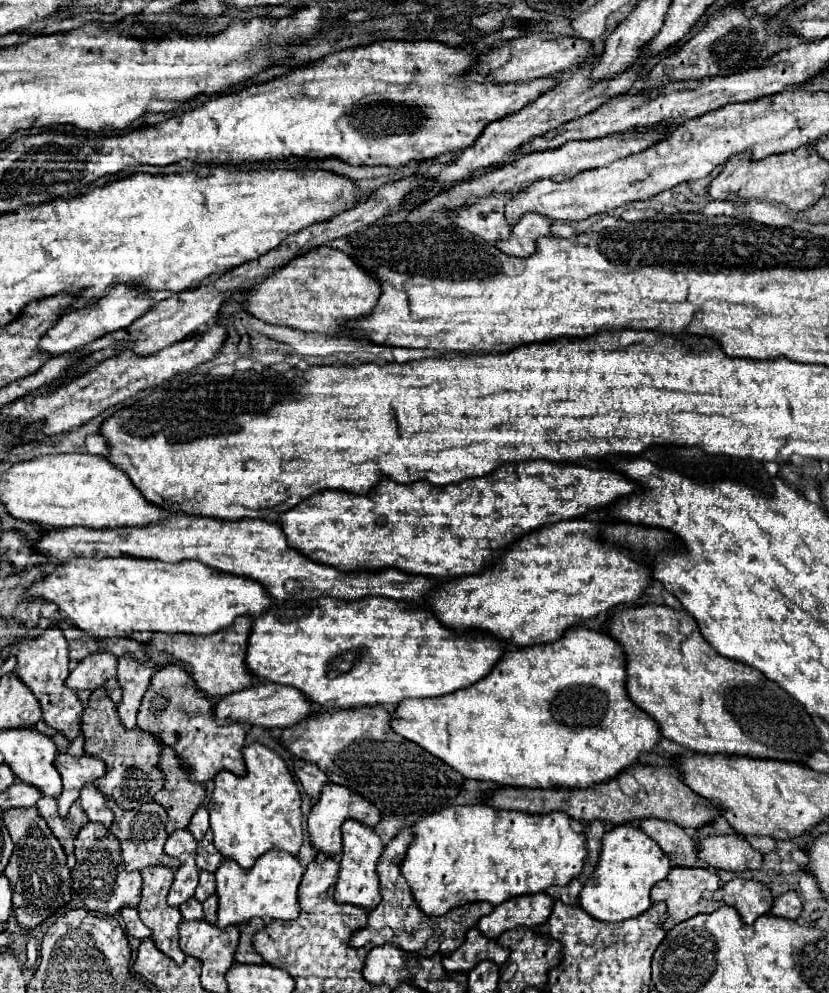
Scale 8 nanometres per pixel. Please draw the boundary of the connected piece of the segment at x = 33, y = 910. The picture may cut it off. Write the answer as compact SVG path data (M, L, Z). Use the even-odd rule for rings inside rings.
M13 808L3 816L5 828L9 830L15 852L5 868L5 876L9 878L13 890L13 914L17 926L33 934L33 930L43 924L51 914L71 902L71 872L65 864L65 852L53 832L47 828L45 820L39 816L37 808ZM19 854L25 854L19 858Z

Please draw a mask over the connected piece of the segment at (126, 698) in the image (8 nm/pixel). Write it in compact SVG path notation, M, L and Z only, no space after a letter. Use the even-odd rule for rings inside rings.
M125 656L119 660L117 666L117 682L123 688L123 700L117 706L121 724L131 730L135 728L135 718L137 718L137 710L141 704L141 698L149 686L149 680L153 676L153 668L139 664L137 660L133 660L131 656Z

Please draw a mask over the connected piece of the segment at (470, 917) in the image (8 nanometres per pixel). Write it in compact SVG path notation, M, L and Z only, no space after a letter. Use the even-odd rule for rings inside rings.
M403 828L391 842L389 846L383 850L379 864L377 864L377 876L381 880L381 896L383 900L379 902L377 908L373 908L369 912L369 922L367 928L359 930L353 934L351 938L351 948L361 948L365 944L373 944L373 946L381 946L381 944L393 944L397 948L401 948L403 952L413 952L419 954L423 958L433 956L435 952L447 956L451 952L455 952L463 942L465 942L465 934L469 928L475 928L481 916L487 916L493 912L493 906L487 902L473 902L473 904L465 904L463 908L455 908L455 920L451 920L449 916L439 916L439 918L431 918L425 916L417 906L415 900L409 892L409 886L405 882L405 878L401 876L401 862L405 856L405 850L411 842L411 828Z

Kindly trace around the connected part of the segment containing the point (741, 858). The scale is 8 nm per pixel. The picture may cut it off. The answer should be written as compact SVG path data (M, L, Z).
M705 836L697 840L697 856L701 862L717 870L743 872L761 866L761 852L749 842L733 836Z

